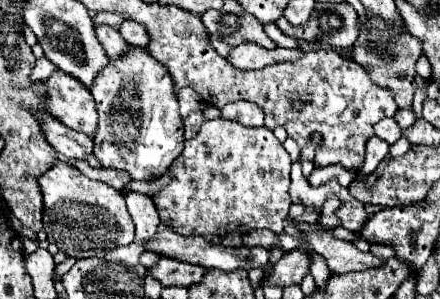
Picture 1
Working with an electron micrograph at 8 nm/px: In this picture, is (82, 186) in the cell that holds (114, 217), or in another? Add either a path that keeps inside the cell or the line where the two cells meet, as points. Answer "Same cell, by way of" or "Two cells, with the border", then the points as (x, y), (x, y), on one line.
Same cell, by way of (113, 211), (101, 199)

